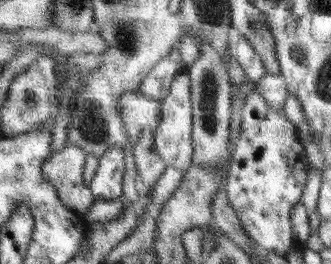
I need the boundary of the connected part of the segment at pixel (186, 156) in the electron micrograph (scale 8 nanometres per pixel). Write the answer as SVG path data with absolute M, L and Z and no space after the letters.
M184 72L174 78L168 97L160 101L160 120L154 133L154 148L167 167L185 171L192 165L192 118L191 82L187 72Z

